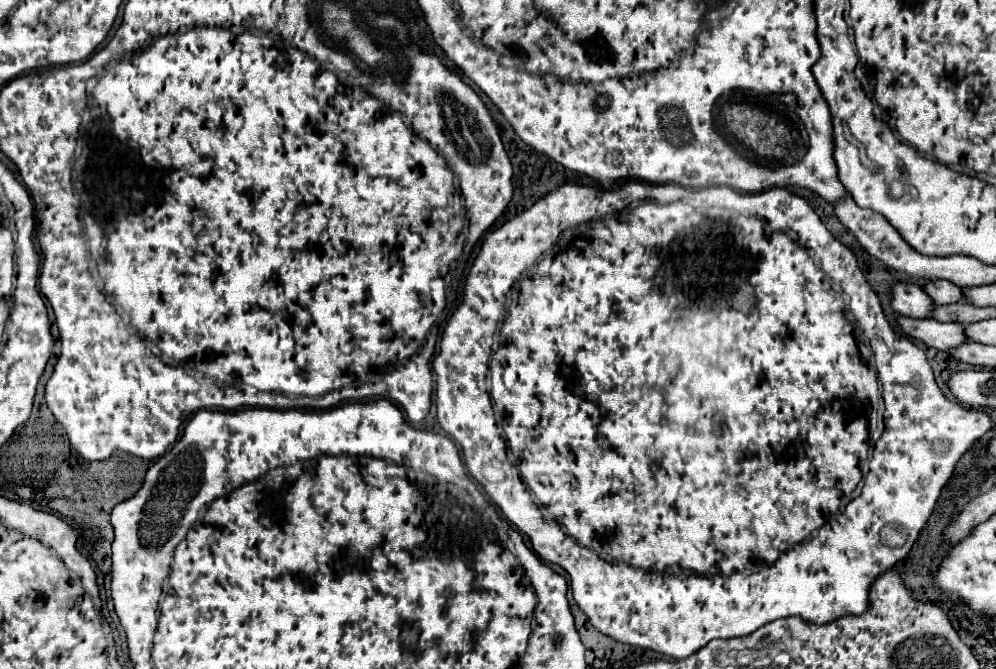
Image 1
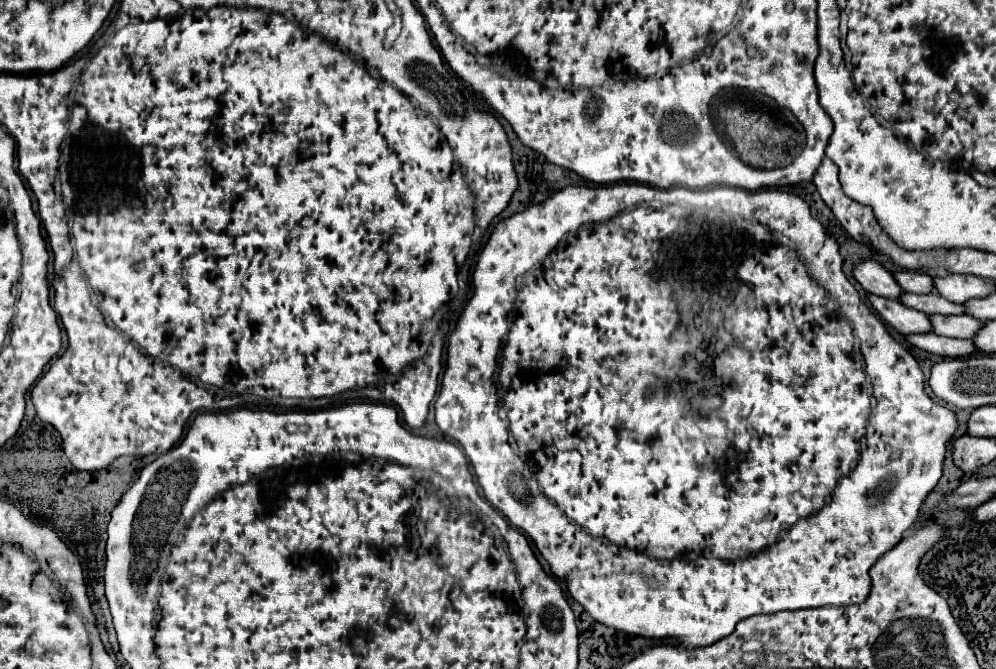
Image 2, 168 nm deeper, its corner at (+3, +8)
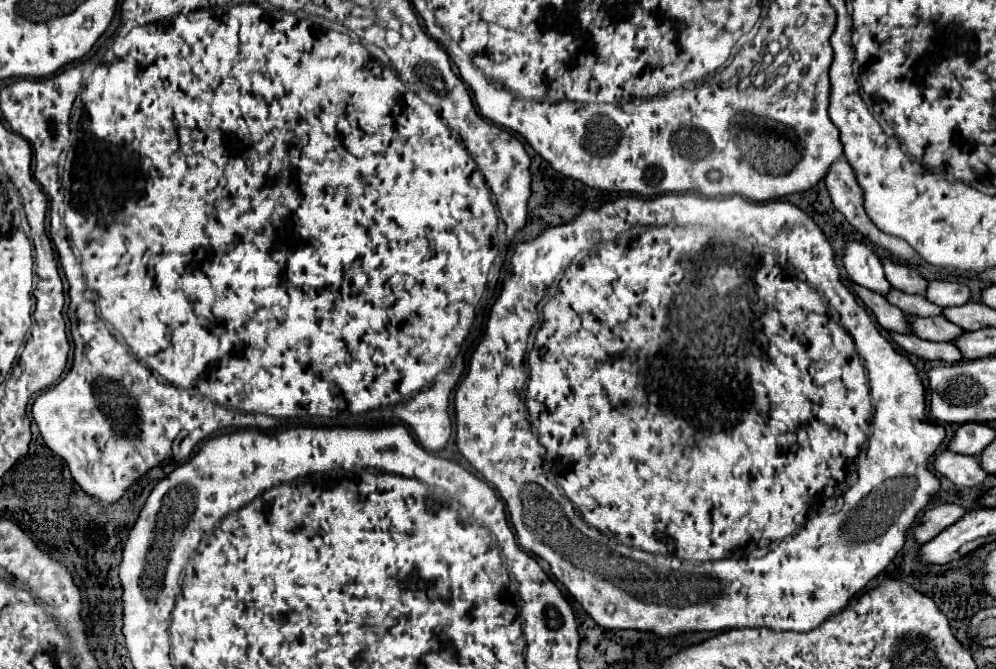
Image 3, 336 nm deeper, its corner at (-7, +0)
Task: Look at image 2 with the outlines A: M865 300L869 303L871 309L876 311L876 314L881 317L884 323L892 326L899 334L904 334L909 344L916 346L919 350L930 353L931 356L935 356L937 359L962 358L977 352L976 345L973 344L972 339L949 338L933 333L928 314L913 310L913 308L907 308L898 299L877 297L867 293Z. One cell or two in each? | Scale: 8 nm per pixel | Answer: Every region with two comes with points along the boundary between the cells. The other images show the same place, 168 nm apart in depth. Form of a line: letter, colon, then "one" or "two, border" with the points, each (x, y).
A: two, border (932, 331), (908, 333), (905, 336)

